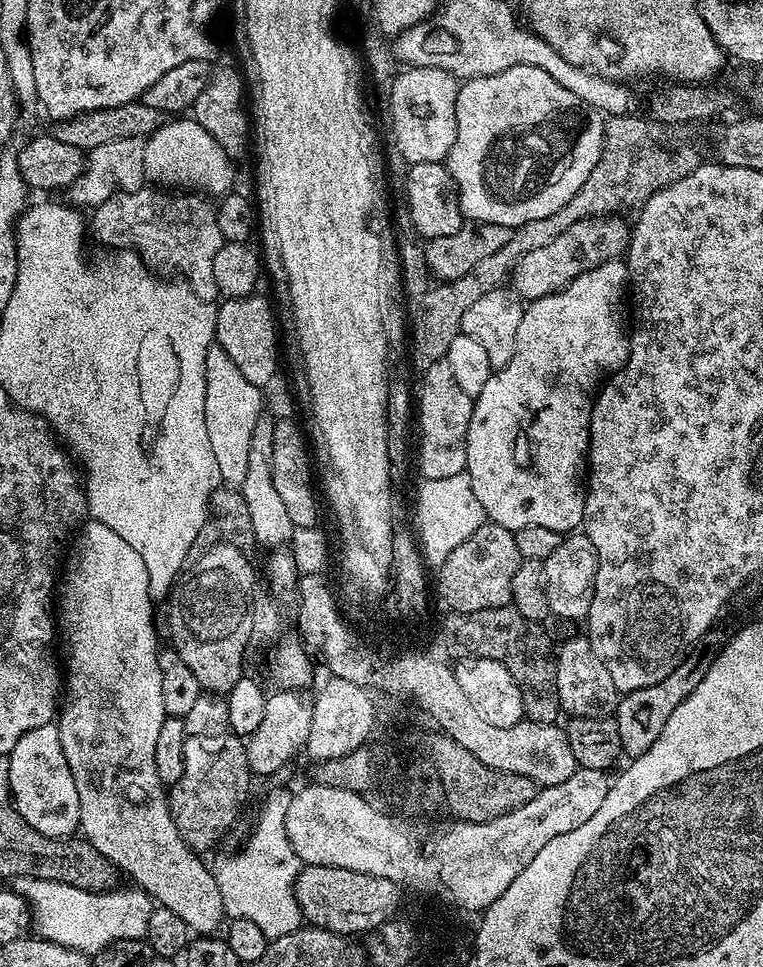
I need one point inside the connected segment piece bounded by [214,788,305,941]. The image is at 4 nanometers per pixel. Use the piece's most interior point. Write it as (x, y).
(258, 882)

